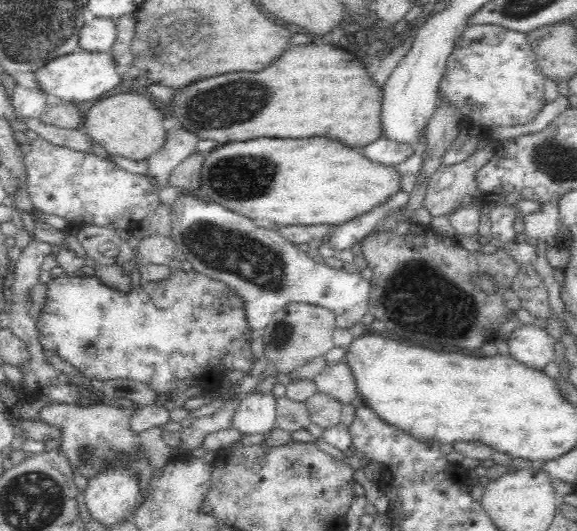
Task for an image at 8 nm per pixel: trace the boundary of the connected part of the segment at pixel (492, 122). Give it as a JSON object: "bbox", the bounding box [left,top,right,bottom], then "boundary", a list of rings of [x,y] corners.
{"bbox":[437,24,544,132],"boundary":[[[475,24],[463,32],[455,42],[453,52],[447,58],[445,74],[441,76],[437,96],[440,101],[449,101],[457,107],[461,125],[479,124],[486,132],[491,126],[513,126],[531,122],[544,107],[544,76],[538,67],[537,55],[533,52],[526,34],[497,24]]]}

